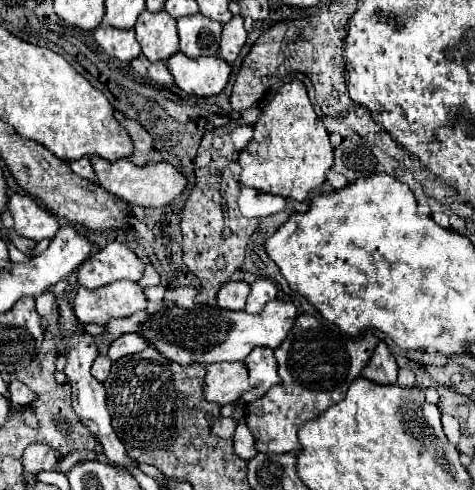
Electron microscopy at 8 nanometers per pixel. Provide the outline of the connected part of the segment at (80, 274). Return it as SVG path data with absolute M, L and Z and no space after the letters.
M111 242L85 260L77 268L77 282L85 288L101 288L115 280L137 282L143 274L145 264L121 242Z

